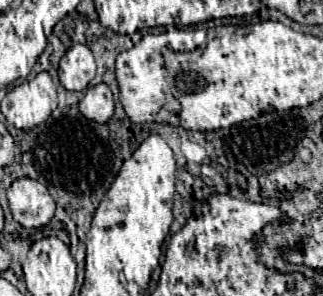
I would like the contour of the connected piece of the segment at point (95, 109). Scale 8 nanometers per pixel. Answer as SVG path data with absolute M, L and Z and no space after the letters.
M105 83L89 87L83 99L79 101L79 111L85 119L91 119L95 123L107 123L113 115L115 103L109 87Z

